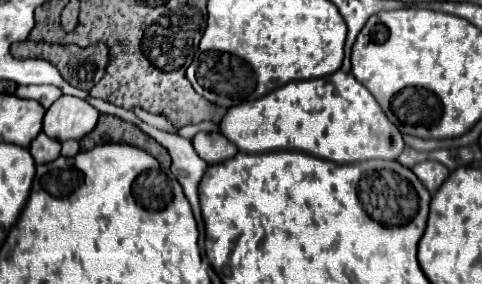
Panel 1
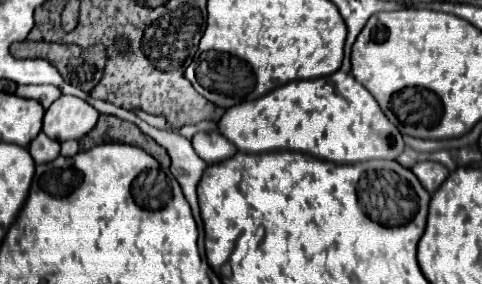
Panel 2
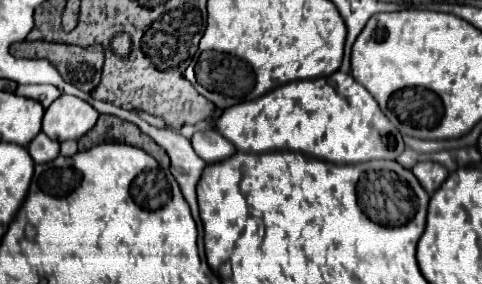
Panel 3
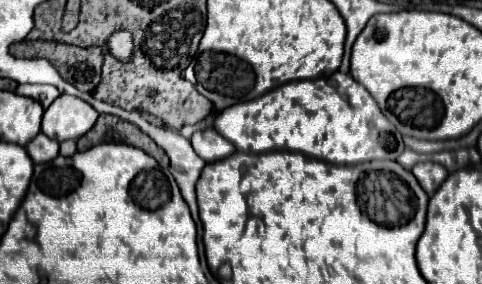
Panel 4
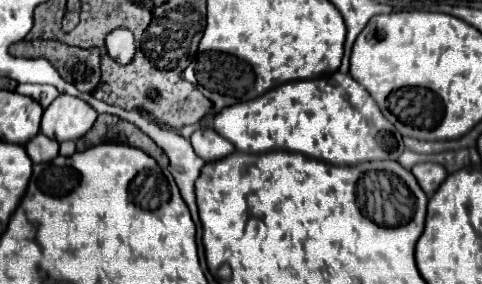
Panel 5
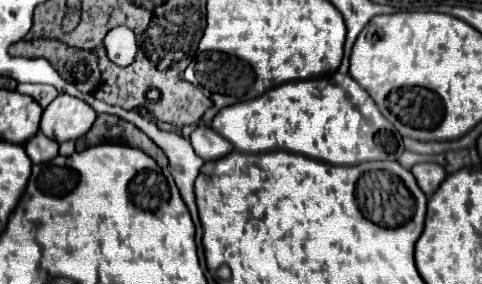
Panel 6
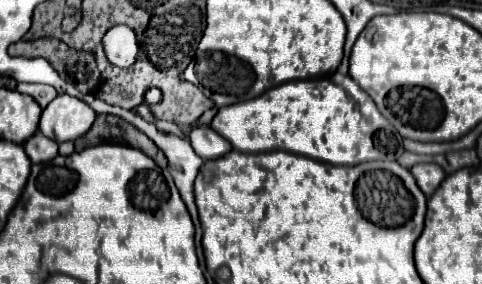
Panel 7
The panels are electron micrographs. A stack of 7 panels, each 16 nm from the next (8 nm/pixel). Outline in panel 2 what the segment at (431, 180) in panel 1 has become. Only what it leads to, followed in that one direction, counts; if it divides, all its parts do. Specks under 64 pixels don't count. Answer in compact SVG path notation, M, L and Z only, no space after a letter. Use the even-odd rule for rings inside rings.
M420 162L412 168L412 172L420 180L420 184L428 190L428 194L434 194L440 188L440 184L448 178L448 170L438 162Z

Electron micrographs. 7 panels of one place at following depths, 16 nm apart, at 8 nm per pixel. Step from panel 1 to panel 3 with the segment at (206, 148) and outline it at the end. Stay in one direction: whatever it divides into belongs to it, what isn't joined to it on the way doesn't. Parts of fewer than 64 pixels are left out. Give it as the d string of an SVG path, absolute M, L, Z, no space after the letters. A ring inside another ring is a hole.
M216 130L196 132L192 136L192 146L194 146L196 154L208 164L214 164L218 160L226 160L228 156L232 156L236 152L234 144L228 142L224 136L220 136Z

